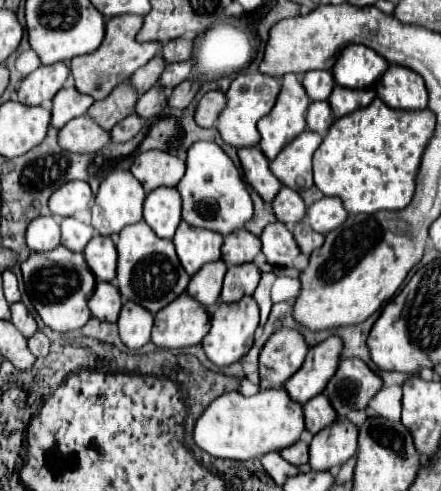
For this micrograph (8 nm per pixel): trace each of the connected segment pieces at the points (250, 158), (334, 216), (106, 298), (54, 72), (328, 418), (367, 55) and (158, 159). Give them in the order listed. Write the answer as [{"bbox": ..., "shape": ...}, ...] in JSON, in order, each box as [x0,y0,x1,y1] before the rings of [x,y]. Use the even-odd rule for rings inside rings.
[{"bbox":[237,146,281,204],"shape":[[[257,146],[241,148],[237,154],[241,160],[243,176],[249,182],[249,186],[263,198],[263,202],[271,204],[277,196],[277,190],[281,190],[281,182],[269,170],[269,160],[265,158],[265,154]]]},{"bbox":[307,198,347,234],"shape":[[[321,198],[319,202],[315,202],[309,210],[307,210],[307,222],[311,224],[313,230],[327,234],[331,230],[335,230],[337,226],[341,226],[347,218],[347,210],[341,202],[341,198]]]},{"bbox":[89,282,121,322],"shape":[[[97,282],[93,296],[89,298],[89,310],[95,318],[105,322],[117,322],[121,310],[121,294],[109,282]]]},{"bbox":[19,62,69,104],"shape":[[[63,62],[51,66],[39,66],[27,78],[21,80],[19,86],[19,102],[21,104],[47,104],[65,84],[69,68]]]},{"bbox":[305,394,337,434],"shape":[[[317,394],[315,398],[311,398],[305,406],[305,426],[311,434],[317,434],[321,428],[333,424],[333,420],[337,418],[333,406],[329,406],[329,400],[325,398],[325,394]]]},{"bbox":[333,44,387,88],"shape":[[[349,44],[339,54],[333,66],[335,84],[345,88],[365,88],[373,86],[381,74],[387,70],[387,60],[381,58],[377,52],[369,50],[361,44]]]},{"bbox":[131,150,185,194],"shape":[[[147,150],[135,158],[131,172],[149,194],[159,186],[177,186],[185,174],[185,162],[163,150]]]}]

